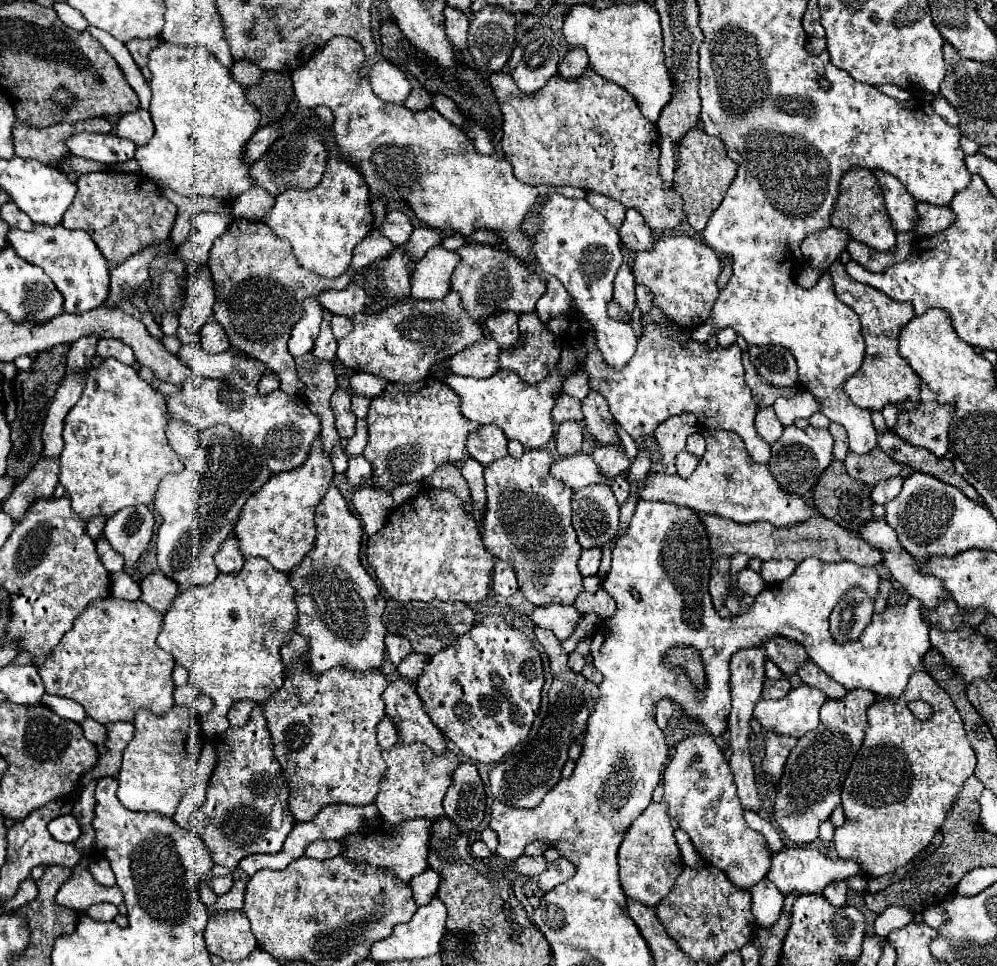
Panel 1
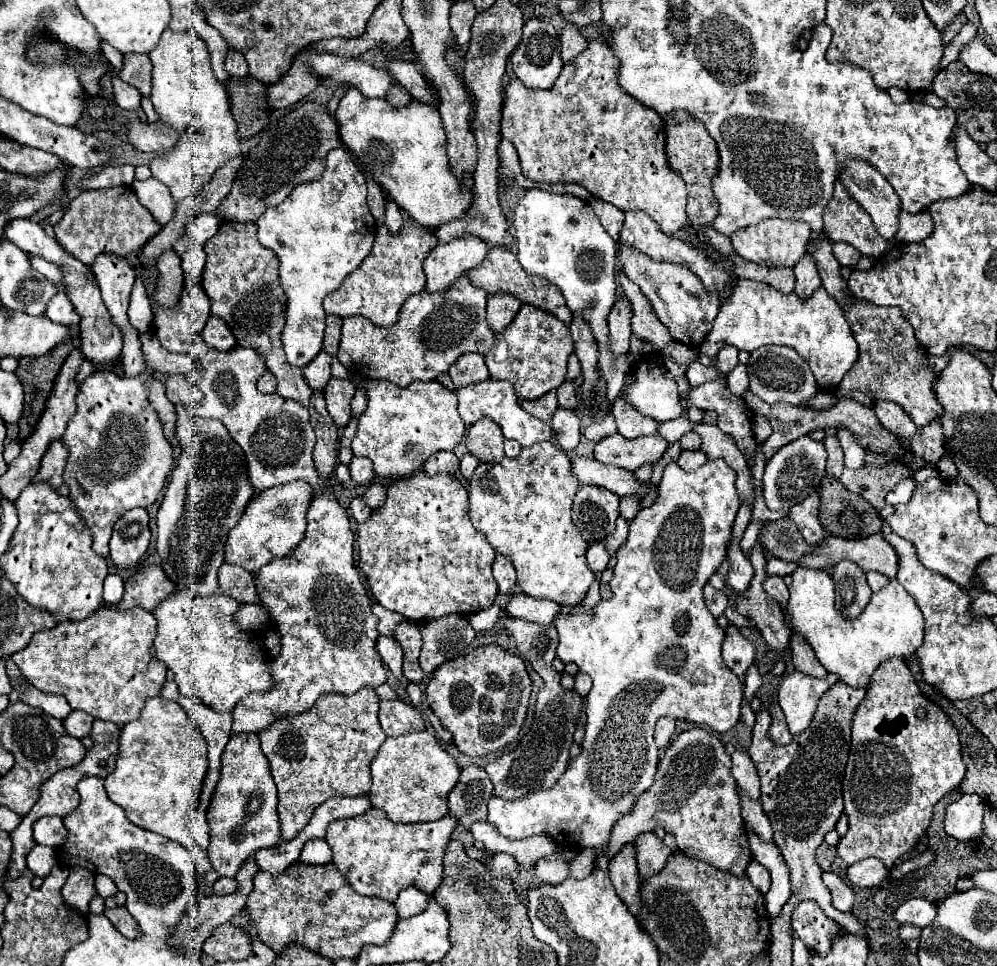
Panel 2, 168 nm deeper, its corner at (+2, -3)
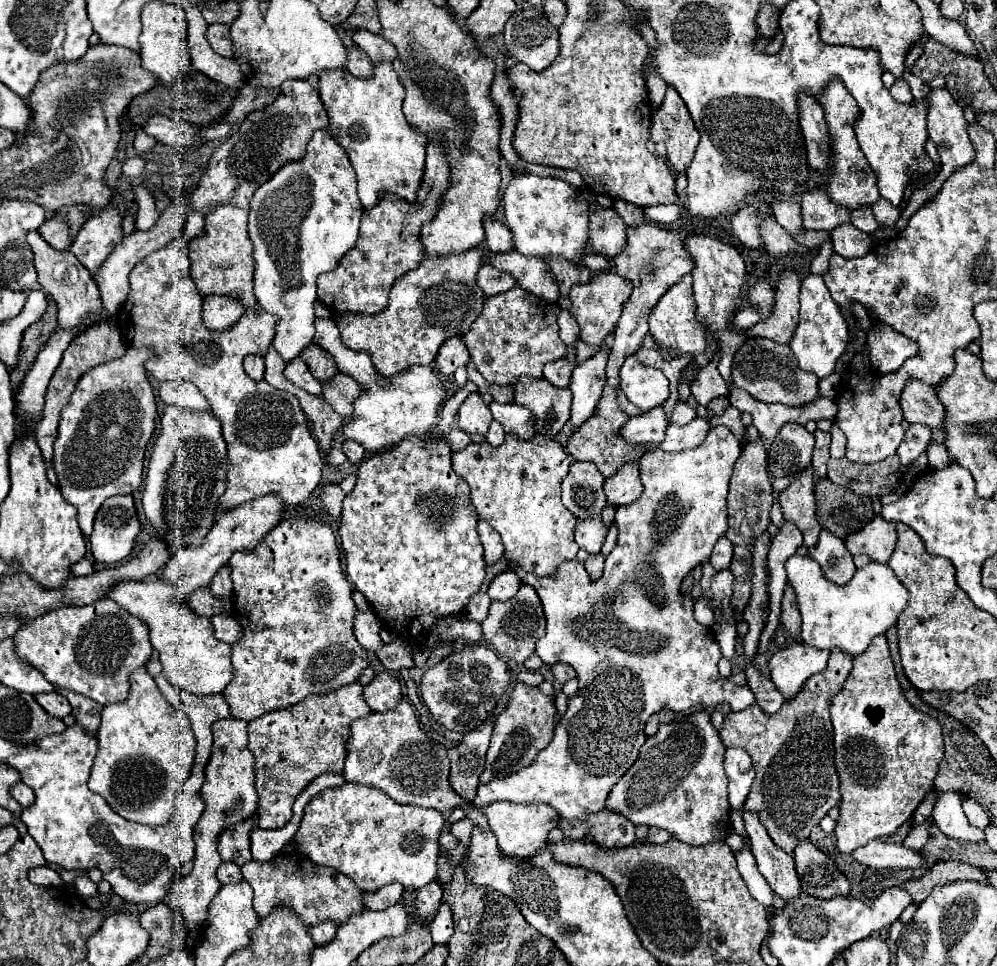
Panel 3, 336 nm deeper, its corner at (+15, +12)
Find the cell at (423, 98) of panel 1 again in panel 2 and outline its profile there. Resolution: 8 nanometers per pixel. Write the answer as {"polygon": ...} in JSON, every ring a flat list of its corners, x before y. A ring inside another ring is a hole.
{"polygon":[[395,82,395,84,391,86,389,94,387,94,387,100,389,100,391,106,395,106,395,108,403,108,403,106,409,106,413,98,409,96,409,92,407,92,405,88,401,88,401,84]]}

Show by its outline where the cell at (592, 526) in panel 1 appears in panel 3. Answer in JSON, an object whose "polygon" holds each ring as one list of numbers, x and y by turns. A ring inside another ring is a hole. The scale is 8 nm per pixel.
{"polygon":[[572,461,568,475,562,479,562,503,578,519,596,517,606,505,602,483,604,477,594,463]]}

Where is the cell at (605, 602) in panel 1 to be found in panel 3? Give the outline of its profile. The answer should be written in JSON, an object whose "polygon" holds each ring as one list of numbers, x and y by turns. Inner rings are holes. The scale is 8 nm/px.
{"polygon":[[598,553,598,555,590,555,586,561,584,561,584,567,590,575,592,581,596,581,600,575,602,575,602,563,604,563,604,555]]}

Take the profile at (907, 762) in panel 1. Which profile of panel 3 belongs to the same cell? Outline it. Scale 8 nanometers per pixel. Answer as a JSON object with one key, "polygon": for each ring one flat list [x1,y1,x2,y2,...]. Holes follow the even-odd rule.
{"polygon":[[884,635,872,639,864,653,854,657,854,667,844,681,840,693,832,699,830,719,834,725,836,769,840,775,840,819,836,823,836,845,840,853,852,853,864,847,868,841,892,835,902,823,912,819,918,803,934,789,934,777,938,775,938,763,944,757,942,729,938,721,922,711,916,711,904,697,896,671,890,659,888,643]]}

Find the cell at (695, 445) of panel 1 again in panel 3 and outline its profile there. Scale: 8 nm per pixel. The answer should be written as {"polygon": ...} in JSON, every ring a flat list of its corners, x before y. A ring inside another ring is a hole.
{"polygon":[[678,401,678,403,674,405,674,409,672,409,672,423,676,423,676,425,686,425,686,423,690,423,694,417,696,417,696,409,690,407,690,405,684,403,684,401]]}

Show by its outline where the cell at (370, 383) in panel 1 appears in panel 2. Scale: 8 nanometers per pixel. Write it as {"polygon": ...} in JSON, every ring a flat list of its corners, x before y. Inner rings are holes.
{"polygon":[[357,386,357,392,355,392,353,400,351,400,351,410,353,410,353,416,361,416,365,408,367,408,367,392,365,392,361,386]]}

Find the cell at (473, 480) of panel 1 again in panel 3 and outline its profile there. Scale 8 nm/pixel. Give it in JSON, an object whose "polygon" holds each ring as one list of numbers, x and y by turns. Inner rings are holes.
{"polygon":[[452,429,452,433,450,435,446,435,448,437,448,443,450,443,450,447,456,451,460,451,460,449,464,449,466,445,470,445,470,435,466,435,462,429]]}

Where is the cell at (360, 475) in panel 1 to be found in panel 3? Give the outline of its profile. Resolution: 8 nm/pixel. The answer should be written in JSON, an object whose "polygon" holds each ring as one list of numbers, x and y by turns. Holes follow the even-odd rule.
{"polygon":[[344,441,342,451,344,451,344,455,348,457,348,461,352,461,352,463,356,463,356,465,358,465,358,463,362,461,362,457,364,457,364,449,362,449,362,445,356,443,356,441]]}

